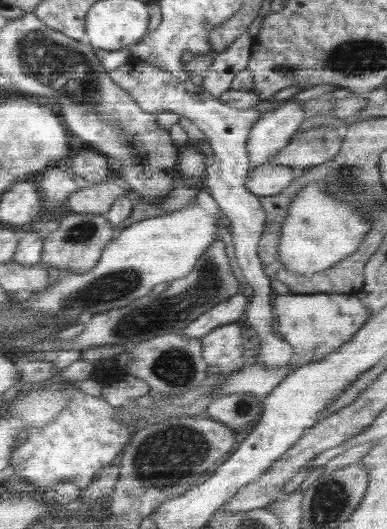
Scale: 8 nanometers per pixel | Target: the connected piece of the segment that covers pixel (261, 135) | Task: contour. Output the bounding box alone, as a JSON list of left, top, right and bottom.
[245,99,305,168]

